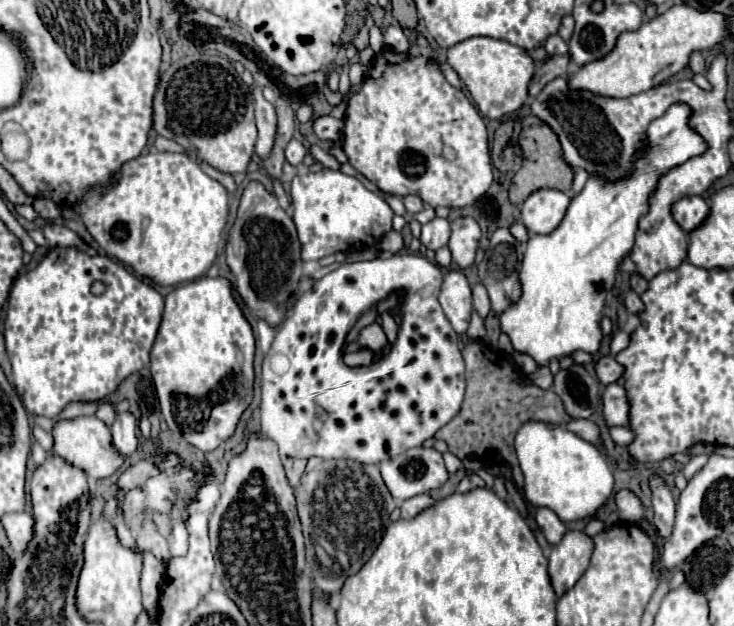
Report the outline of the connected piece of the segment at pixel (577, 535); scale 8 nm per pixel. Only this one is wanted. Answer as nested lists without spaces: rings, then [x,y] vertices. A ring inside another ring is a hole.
[[[568,531],[564,539],[552,547],[548,557],[548,575],[556,595],[572,589],[584,575],[592,553],[592,539],[582,531]]]

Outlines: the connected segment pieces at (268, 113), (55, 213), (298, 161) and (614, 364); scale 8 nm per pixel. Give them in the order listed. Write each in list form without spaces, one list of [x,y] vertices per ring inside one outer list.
[[[254,87],[254,105],[256,105],[256,127],[258,127],[258,141],[256,141],[256,157],[266,159],[272,153],[276,141],[278,119],[274,105],[262,97],[262,89]]]
[[[34,199],[32,207],[40,213],[40,217],[44,217],[48,221],[54,221],[62,215],[62,209],[52,199]]]
[[[292,139],[292,141],[288,143],[288,147],[286,147],[286,161],[288,161],[290,165],[298,167],[298,165],[302,165],[302,159],[306,157],[306,153],[308,153],[308,149],[306,149],[300,141]]]
[[[602,357],[600,361],[596,361],[596,375],[600,379],[600,383],[606,387],[610,383],[616,383],[622,375],[624,375],[624,367],[612,357]]]

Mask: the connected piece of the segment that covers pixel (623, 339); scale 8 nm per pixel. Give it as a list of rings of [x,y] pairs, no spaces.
[[[618,331],[618,333],[614,333],[612,345],[610,345],[610,351],[612,351],[612,355],[620,353],[622,349],[626,349],[626,347],[628,347],[628,343],[630,343],[630,335],[628,335],[628,333],[624,333],[624,331]]]

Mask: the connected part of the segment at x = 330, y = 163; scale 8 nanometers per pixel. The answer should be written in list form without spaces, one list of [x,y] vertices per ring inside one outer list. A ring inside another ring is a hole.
[[[312,145],[310,147],[310,155],[318,161],[318,163],[322,163],[324,167],[328,167],[328,169],[338,169],[338,161],[328,153],[328,151],[324,151],[324,149],[320,149],[318,145]]]

